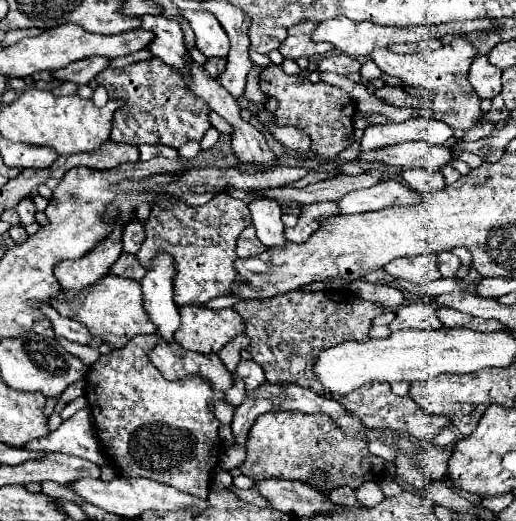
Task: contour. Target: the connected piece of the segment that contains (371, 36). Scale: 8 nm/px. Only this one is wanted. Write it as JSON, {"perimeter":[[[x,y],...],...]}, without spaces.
{"perimeter":[[[335,17],[329,21],[323,21],[317,25],[313,31],[313,41],[327,41],[335,45],[339,51],[359,57],[359,55],[369,55],[377,47],[389,47],[393,43],[419,43],[423,39],[441,39],[443,35],[465,35],[473,31],[489,31],[489,29],[499,29],[497,21],[489,19],[473,19],[473,21],[457,21],[457,23],[447,23],[447,25],[413,25],[413,27],[385,27],[385,25],[375,25],[371,21],[349,21],[347,17]]]}

